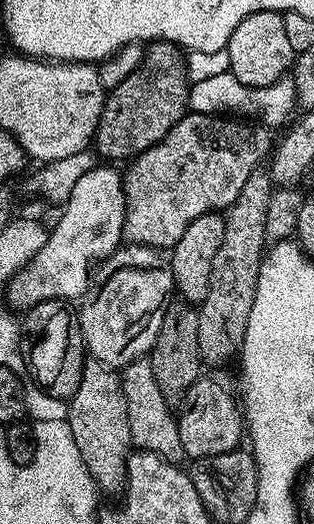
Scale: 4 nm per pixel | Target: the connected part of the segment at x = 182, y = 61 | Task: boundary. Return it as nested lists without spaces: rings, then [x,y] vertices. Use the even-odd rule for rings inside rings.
[[[164,40],[148,43],[141,66],[106,93],[105,107],[93,133],[96,153],[110,163],[121,164],[117,162],[132,160],[159,144],[189,110],[189,87],[187,62],[181,47]]]

